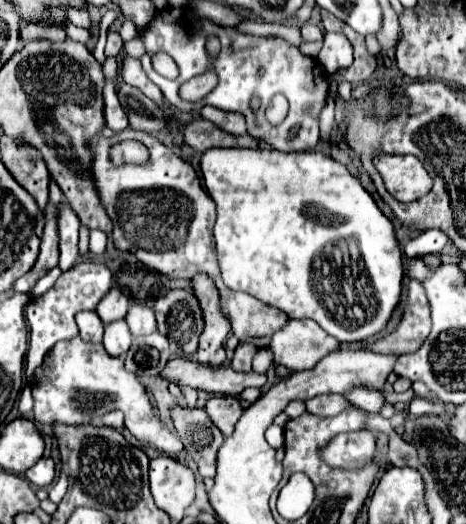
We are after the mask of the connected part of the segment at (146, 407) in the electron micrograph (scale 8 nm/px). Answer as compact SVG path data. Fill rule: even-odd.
M81 337L57 343L33 373L31 393L35 401L35 421L43 425L81 425L119 409L125 413L125 427L137 441L153 445L165 455L175 455L183 449L181 439L153 415L145 387L133 373L125 371L123 357L109 357L101 343L85 343Z

